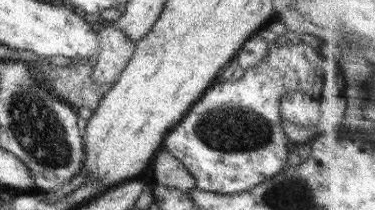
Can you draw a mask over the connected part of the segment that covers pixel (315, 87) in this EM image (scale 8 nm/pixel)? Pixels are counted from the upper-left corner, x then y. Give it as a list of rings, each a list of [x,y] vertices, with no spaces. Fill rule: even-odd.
[[[304,39],[299,44],[294,44],[293,42],[287,42],[286,46],[278,46],[275,41],[271,41],[269,51],[267,51],[267,57],[253,69],[247,69],[245,74],[241,79],[228,82],[217,81],[214,83],[205,93],[202,94],[202,97],[192,104],[192,107],[188,110],[186,115],[166,134],[166,137],[163,140],[162,148],[166,149],[175,159],[178,159],[185,168],[193,175],[195,179],[195,186],[197,190],[202,190],[203,192],[213,192],[217,194],[237,194],[240,192],[245,192],[251,190],[251,188],[261,184],[263,181],[270,179],[272,176],[275,176],[278,172],[281,172],[282,168],[285,168],[290,152],[291,143],[287,135],[283,132],[281,127],[282,116],[280,115],[279,110],[279,99],[282,96],[285,96],[290,92],[303,92],[312,96],[314,99],[317,99],[328,106],[341,106],[347,108],[348,104],[352,100],[353,96],[357,93],[354,85],[351,83],[349,78],[344,73],[344,69],[340,64],[339,56],[335,56],[335,62],[331,55],[328,55],[327,52],[322,51],[319,46],[311,39]]]

